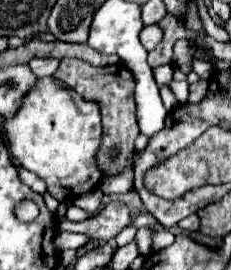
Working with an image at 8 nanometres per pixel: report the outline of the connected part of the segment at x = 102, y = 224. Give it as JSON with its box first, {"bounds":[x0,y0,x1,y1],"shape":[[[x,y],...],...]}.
{"bounds":[60,202,130,240],"shape":[[[108,202],[98,214],[84,222],[72,222],[68,218],[60,220],[60,230],[80,232],[92,240],[112,240],[130,224],[130,210],[122,202]]]}

